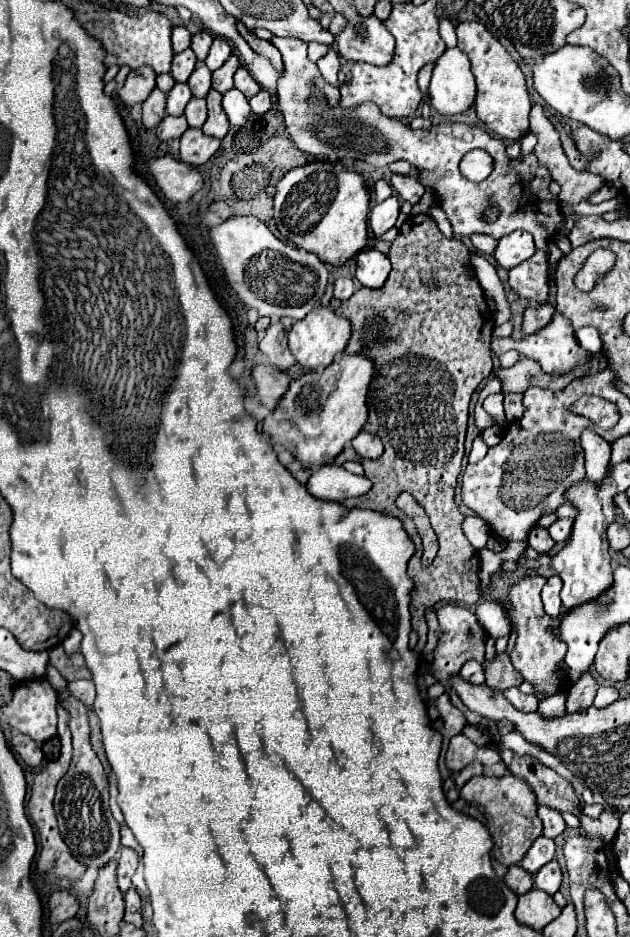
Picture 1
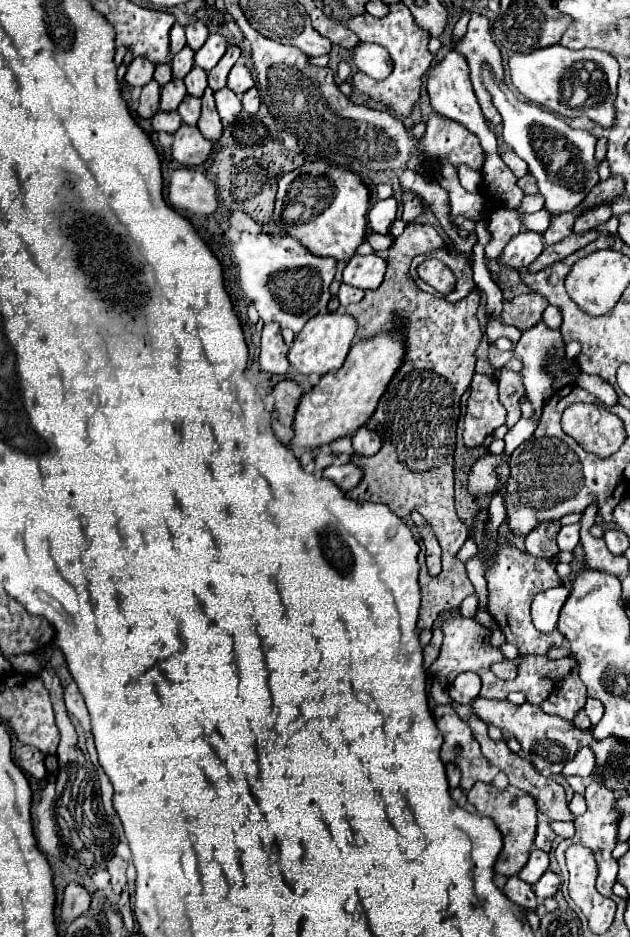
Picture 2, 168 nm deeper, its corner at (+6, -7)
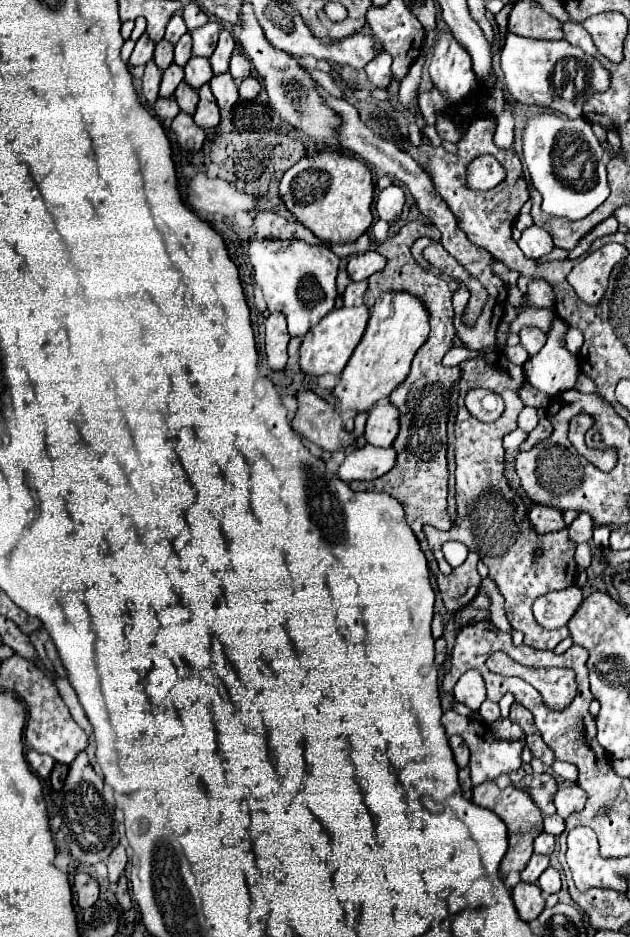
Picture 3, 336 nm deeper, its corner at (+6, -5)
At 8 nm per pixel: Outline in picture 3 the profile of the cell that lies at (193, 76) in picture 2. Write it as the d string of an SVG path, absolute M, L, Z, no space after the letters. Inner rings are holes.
M191 56L189 64L185 66L185 82L199 90L203 84L207 84L209 80L213 78L213 72L211 72L211 64L209 64L209 58L201 58L201 56Z

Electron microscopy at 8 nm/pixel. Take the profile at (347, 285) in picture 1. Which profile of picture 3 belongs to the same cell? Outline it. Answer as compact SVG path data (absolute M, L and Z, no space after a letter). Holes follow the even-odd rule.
M363 280L363 282L351 282L347 286L347 290L343 292L345 306L357 306L357 304L361 304L365 290L367 290L367 280Z

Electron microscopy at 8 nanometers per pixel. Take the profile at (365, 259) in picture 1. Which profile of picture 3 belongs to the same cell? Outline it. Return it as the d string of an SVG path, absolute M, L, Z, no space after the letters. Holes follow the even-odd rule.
M373 248L363 254L351 256L347 264L347 272L351 280L367 280L371 274L379 272L381 268L385 268L385 258Z

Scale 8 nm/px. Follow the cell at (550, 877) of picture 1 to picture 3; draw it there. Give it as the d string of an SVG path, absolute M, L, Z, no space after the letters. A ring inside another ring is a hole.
M549 866L549 868L543 872L543 876L539 878L539 886L541 886L541 890L543 890L545 896L559 892L559 888L561 888L561 876L559 876L559 872Z

